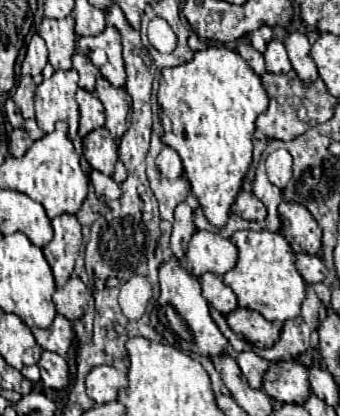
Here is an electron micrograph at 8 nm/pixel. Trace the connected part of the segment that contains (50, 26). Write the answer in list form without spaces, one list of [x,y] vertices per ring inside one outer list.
[[[71,16],[61,20],[43,18],[39,26],[39,36],[47,42],[49,48],[49,62],[55,70],[69,70],[71,56],[75,54],[75,20]]]

